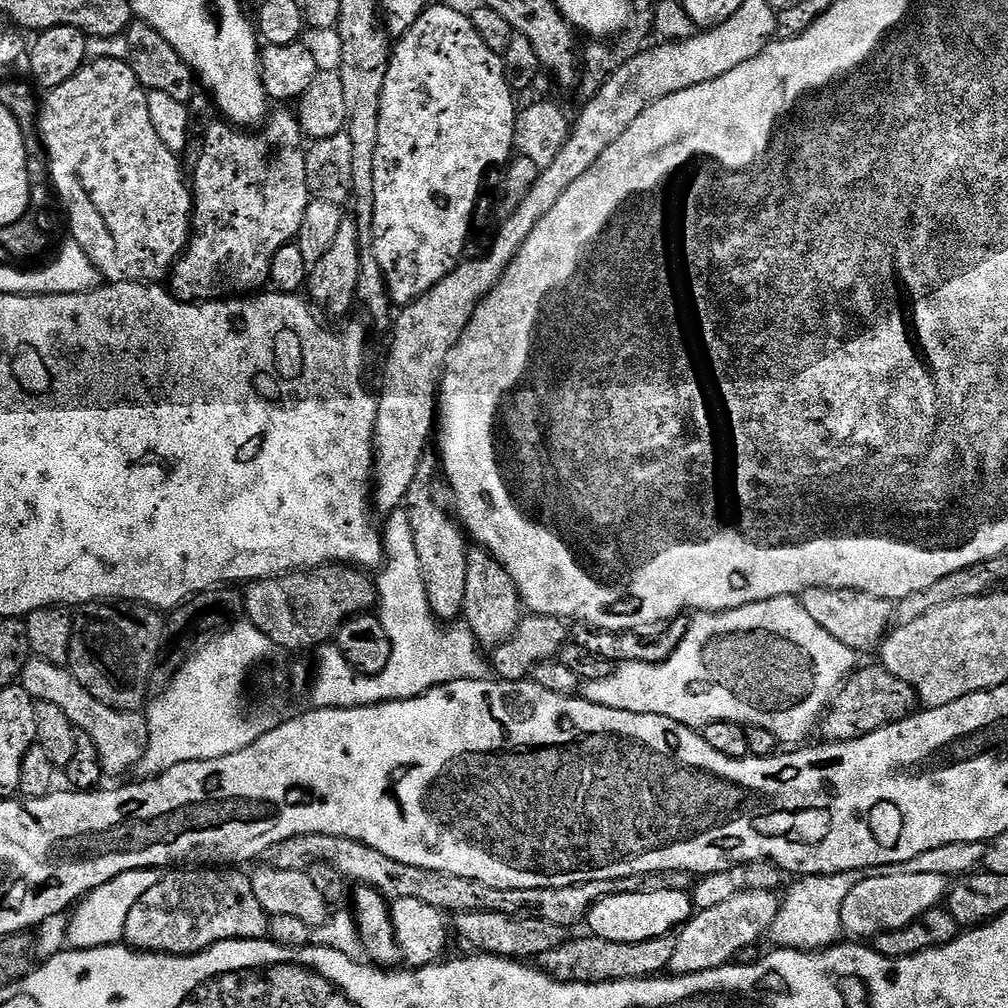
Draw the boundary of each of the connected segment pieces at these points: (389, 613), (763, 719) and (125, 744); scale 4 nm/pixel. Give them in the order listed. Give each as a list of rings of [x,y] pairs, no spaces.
[[[413,563],[411,567],[409,572],[385,567],[379,573],[380,578],[375,581],[379,603],[382,606],[384,603],[382,619],[386,634],[390,634],[390,646],[396,644],[396,656],[390,654],[392,664],[386,662],[386,668],[392,668],[392,672],[412,672],[412,692],[404,692],[404,700],[420,696],[431,688],[450,682],[485,679],[490,668],[485,657],[483,660],[476,653],[476,635],[467,623],[452,622],[447,626],[441,623],[432,612],[428,601],[422,566]]]
[[[779,596],[766,602],[738,606],[734,610],[693,615],[686,636],[665,661],[660,664],[621,663],[608,678],[585,683],[582,696],[610,710],[658,714],[697,730],[723,720],[743,726],[762,726],[762,730],[770,730],[770,734],[777,736],[781,745],[796,746],[804,742],[799,740],[817,731],[832,697],[857,667],[856,660],[857,653],[838,642],[834,634],[826,634],[826,630],[806,614],[797,597]]]
[[[39,658],[29,659],[28,665],[22,670],[19,683],[32,695],[33,701],[54,702],[54,706],[58,706],[58,710],[62,710],[62,714],[70,718],[73,728],[85,732],[93,739],[105,777],[120,776],[123,772],[131,773],[135,769],[148,745],[148,721],[143,711],[123,712],[98,702],[98,698],[94,698],[90,690],[83,688],[72,677],[67,667],[49,664],[47,660]]]

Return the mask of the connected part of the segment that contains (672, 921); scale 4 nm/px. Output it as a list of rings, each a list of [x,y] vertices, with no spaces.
[[[654,890],[654,894],[618,894],[614,898],[602,898],[602,902],[598,902],[589,910],[586,928],[591,935],[606,942],[646,942],[650,938],[675,933],[677,929],[687,924],[693,915],[693,897],[688,892]]]

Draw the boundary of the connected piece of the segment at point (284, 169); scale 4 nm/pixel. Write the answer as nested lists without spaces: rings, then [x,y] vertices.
[[[273,111],[265,119],[259,130],[241,130],[228,122],[212,124],[208,133],[204,136],[204,149],[200,152],[200,161],[196,164],[196,184],[194,180],[194,231],[188,241],[188,247],[183,256],[176,261],[171,273],[170,291],[178,300],[184,300],[187,304],[202,304],[210,300],[227,300],[240,298],[245,294],[255,293],[263,284],[269,283],[268,275],[270,266],[274,262],[274,254],[282,250],[289,242],[295,241],[300,234],[302,218],[306,214],[310,203],[310,189],[308,186],[308,154],[306,151],[306,137],[304,129],[300,127],[300,121],[295,115],[288,112]]]

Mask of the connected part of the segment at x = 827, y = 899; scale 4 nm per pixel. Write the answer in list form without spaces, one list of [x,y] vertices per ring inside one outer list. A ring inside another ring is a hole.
[[[950,842],[950,846],[938,846],[938,850],[926,850],[910,862],[865,868],[858,872],[839,872],[829,876],[805,876],[795,881],[796,885],[783,897],[778,912],[770,929],[773,945],[776,948],[799,948],[801,952],[819,952],[821,948],[830,948],[841,943],[845,935],[842,926],[842,902],[846,902],[850,890],[858,886],[864,878],[878,878],[890,874],[942,874],[949,878],[967,876],[977,871],[984,862],[984,844],[970,842]]]

